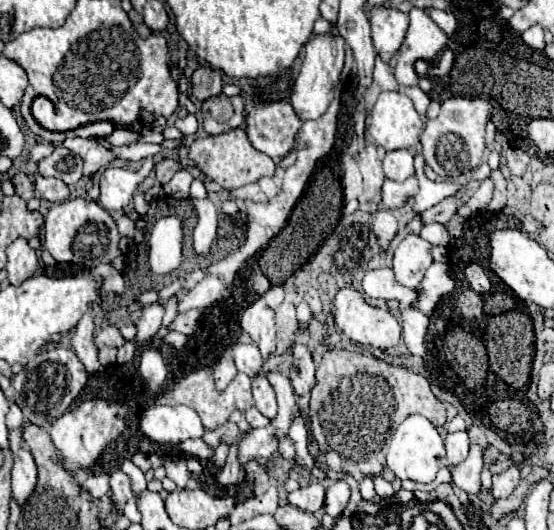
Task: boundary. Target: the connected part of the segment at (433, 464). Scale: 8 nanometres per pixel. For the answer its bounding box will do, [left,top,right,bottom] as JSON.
[388,416,448,484]

